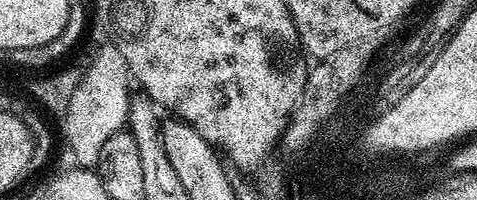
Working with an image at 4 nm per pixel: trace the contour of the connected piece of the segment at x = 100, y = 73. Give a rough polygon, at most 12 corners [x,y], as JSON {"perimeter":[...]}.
{"perimeter":[[119,46],[97,63],[71,107],[69,136],[81,165],[96,166],[126,126],[131,74]]}

